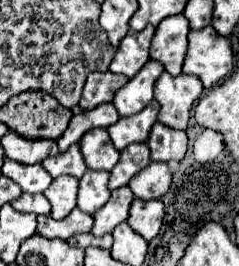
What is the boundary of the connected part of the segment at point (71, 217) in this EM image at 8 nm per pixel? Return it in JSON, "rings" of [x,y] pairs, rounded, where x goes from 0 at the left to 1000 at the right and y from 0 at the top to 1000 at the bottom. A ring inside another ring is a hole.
{"rings":[[[305,786],[272,823],[230,831],[197,808],[155,816],[155,876],[197,898],[289,898],[322,876],[372,876],[389,853],[389,816],[347,801],[339,786]]]}

